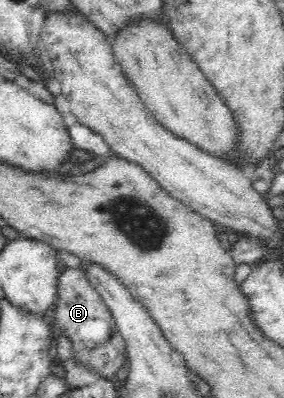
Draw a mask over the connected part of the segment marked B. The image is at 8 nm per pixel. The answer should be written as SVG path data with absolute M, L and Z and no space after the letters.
M64 267L58 273L56 281L56 299L52 301L52 326L71 341L71 357L88 366L96 376L113 380L126 365L127 347L120 335L108 306L86 278L84 269Z

